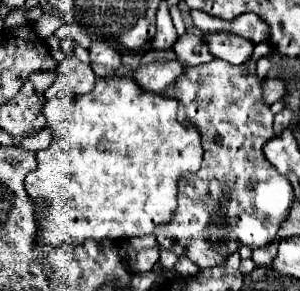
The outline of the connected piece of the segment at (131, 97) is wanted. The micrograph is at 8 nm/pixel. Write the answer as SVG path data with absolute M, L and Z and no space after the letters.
M101 77L95 81L93 91L79 95L75 101L49 99L43 107L43 115L47 117L47 125L51 129L53 139L51 139L51 145L47 149L37 153L37 169L25 177L27 193L37 201L47 203L45 211L39 211L39 215L41 215L39 241L49 243L49 245L61 245L61 243L83 243L85 239L137 237L137 235L149 235L159 223L167 223L173 217L173 209L177 207L177 181L179 181L181 173L183 171L197 171L201 167L201 161L203 161L201 135L195 127L187 127L175 119L177 109L179 109L177 99L171 99L167 95L153 93L153 91L141 91L141 87L137 87L137 83L133 83L131 77Z

